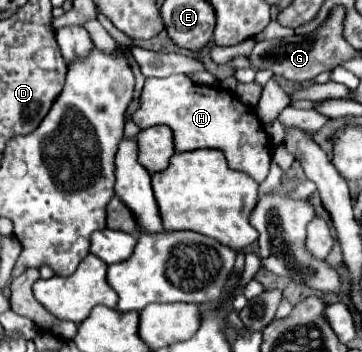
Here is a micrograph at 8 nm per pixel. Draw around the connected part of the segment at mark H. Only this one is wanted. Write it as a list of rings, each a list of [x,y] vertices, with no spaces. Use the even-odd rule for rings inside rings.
[[[185,74],[167,78],[147,78],[141,92],[141,108],[133,114],[141,128],[165,124],[175,134],[175,148],[191,152],[199,148],[217,148],[225,154],[233,170],[247,172],[255,182],[263,182],[270,171],[271,142],[253,108],[223,88],[193,84]]]

